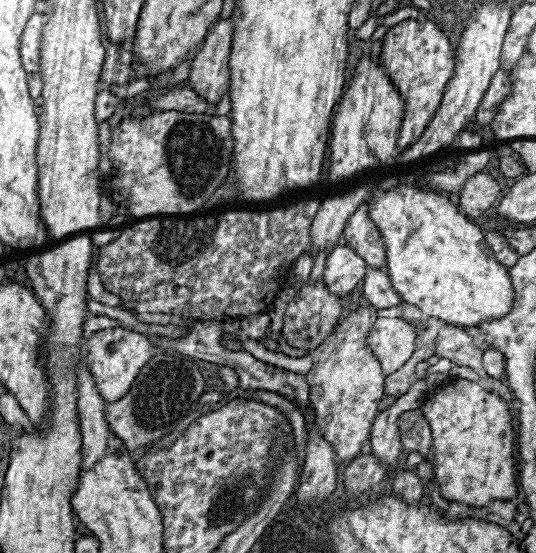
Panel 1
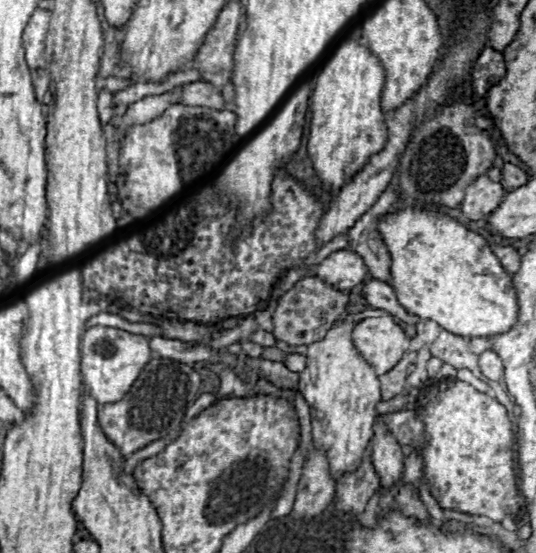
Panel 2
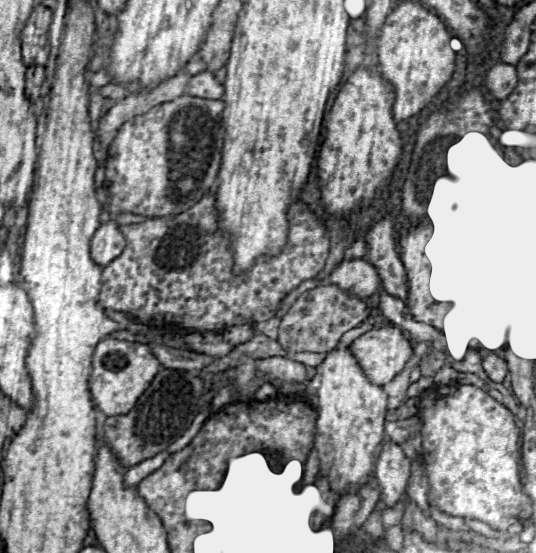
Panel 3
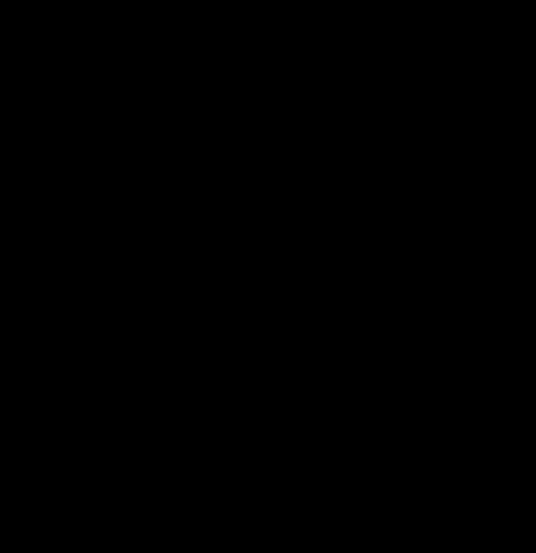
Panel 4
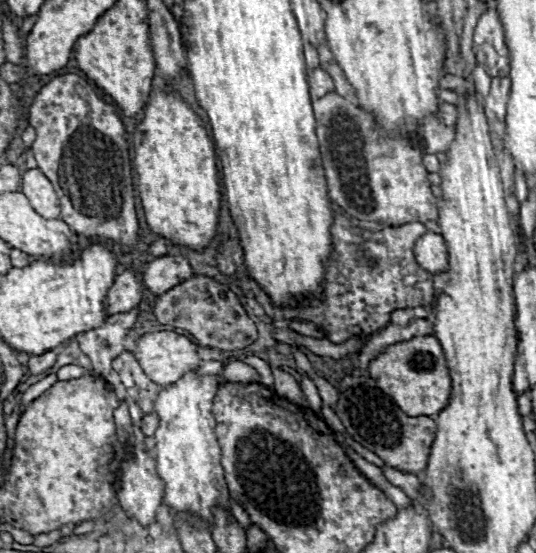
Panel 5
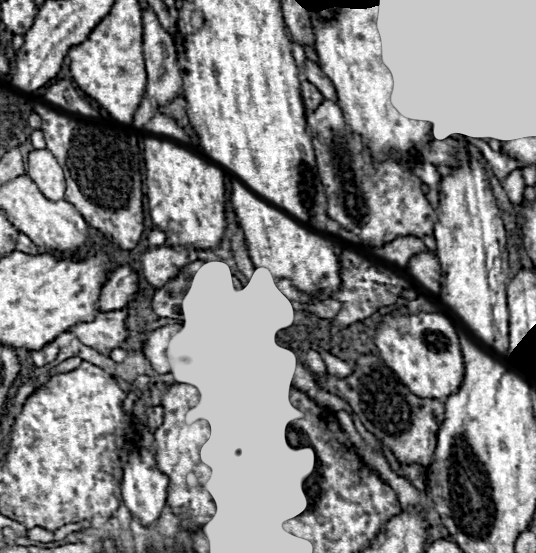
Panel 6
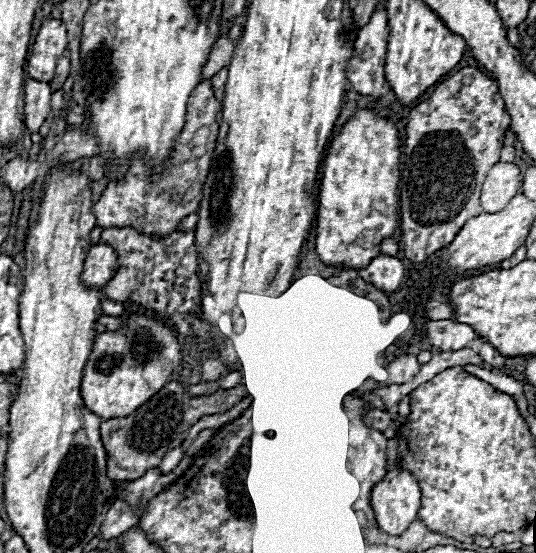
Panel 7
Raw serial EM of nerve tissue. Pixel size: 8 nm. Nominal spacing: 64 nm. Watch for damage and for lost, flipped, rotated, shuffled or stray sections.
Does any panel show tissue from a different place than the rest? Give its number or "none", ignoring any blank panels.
none

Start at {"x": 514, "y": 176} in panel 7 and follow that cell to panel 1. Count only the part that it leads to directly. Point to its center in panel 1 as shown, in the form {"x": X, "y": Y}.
{"x": 480, "y": 193}

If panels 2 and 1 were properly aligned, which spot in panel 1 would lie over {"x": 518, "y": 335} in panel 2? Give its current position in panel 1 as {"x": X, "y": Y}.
{"x": 520, "y": 326}

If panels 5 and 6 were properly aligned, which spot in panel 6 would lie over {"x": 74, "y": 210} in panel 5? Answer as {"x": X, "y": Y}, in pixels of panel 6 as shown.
{"x": 82, "y": 195}

